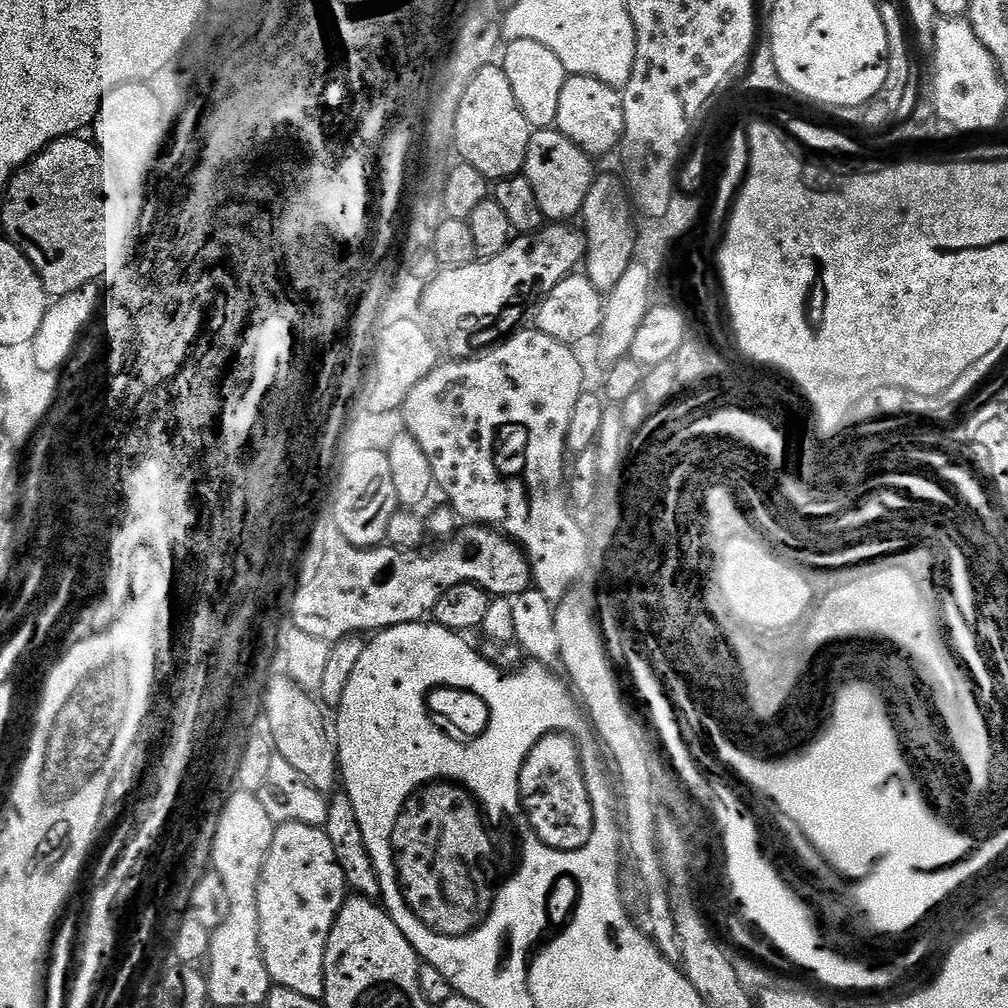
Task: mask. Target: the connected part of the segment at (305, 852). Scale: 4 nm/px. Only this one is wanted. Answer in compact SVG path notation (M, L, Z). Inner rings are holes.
M302 822L278 824L258 882L258 942L266 970L275 987L294 990L302 994L302 998L323 1001L326 942L345 899L342 866L338 866L338 858L334 858L334 846L330 838L326 838L323 828L306 826Z

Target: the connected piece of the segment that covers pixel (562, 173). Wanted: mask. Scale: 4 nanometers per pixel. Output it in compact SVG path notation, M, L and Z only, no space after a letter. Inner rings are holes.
M555 127L533 131L522 175L537 195L538 206L542 206L545 221L572 222L581 215L583 203L598 175L597 169L592 169L592 164L593 157L574 146L574 142L570 142L570 138L566 138Z

